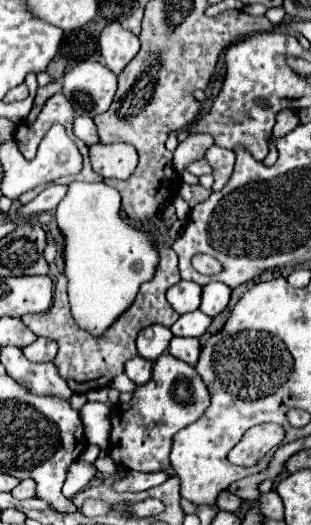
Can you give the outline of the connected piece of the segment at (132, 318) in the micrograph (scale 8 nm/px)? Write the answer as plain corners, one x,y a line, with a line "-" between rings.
162,242
156,244
156,250
160,252
160,264
158,264
158,268
156,268
154,278
148,280
148,282
144,282
144,284
140,286
140,292
136,294
136,300
132,302
132,306
116,320
116,324
112,324
112,328
108,328
108,332
104,332
104,336
92,336
90,332
84,332
82,328
76,328
76,322
72,320
72,314
70,314
70,308
68,308
68,292
66,292
68,280
64,280
64,276
60,276
58,282
56,282
54,304
52,304
52,308
50,308
48,312
44,312
44,314
26,314
26,316
20,318
36,336
46,336
46,338
56,340
56,344
58,344
58,354
56,354
56,358
52,360
52,364
56,364
60,376
64,376
64,380
68,382
68,386
70,386
70,382
72,382
72,390
74,390
76,394
84,394
84,392
90,392
90,390
100,388
100,386
104,388
104,386
108,386
108,384
112,382
114,376
122,374
122,372
124,372
124,362
130,360
130,358
134,358
134,356
138,354
134,340
136,340
136,334
138,334
142,328
152,326
152,324
162,324
162,326
168,326
168,328
170,328
170,326
178,320
178,314
176,314
176,312
172,310
172,306
166,302
166,290
168,290
170,286
174,286
176,282
180,282
178,258
176,258
176,252
174,252
170,246
162,244

